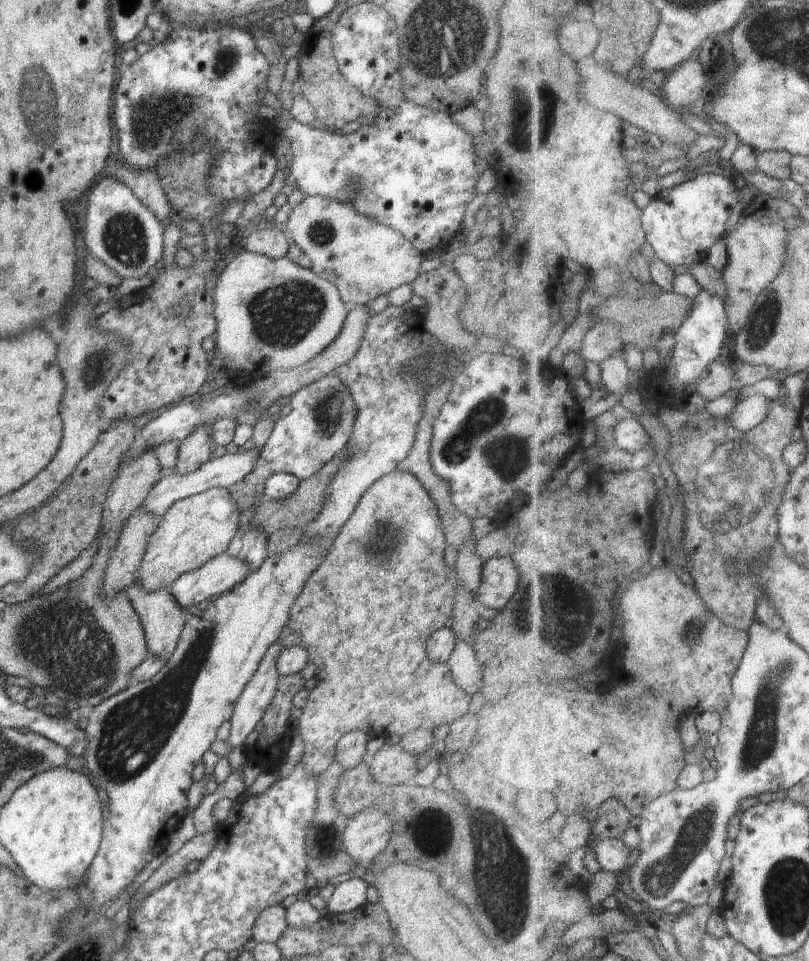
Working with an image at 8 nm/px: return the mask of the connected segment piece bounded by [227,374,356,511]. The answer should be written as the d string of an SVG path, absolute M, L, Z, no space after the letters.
M336 374L304 386L290 397L285 412L274 418L274 429L266 446L260 451L253 472L227 489L240 511L250 508L256 498L261 498L261 502L264 500L262 490L272 474L287 473L300 481L311 480L316 472L331 462L336 454L344 451L348 444L348 438L354 430L356 408L346 384Z

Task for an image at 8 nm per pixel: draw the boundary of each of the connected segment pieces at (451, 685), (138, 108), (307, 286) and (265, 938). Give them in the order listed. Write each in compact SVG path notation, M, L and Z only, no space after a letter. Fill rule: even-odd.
M395 469L374 482L360 498L321 566L308 578L292 606L286 631L301 634L301 647L317 670L317 685L310 691L302 716L298 718L298 734L304 742L299 764L310 770L310 774L320 776L330 767L338 740L348 732L366 732L370 740L388 738L386 732L368 732L368 724L382 726L384 722L384 692L386 728L394 734L400 730L400 737L410 730L433 730L450 725L468 711L473 697L454 682L446 663L430 662L426 651L428 638L453 616L456 588L460 582L456 572L445 564L446 546L434 502L410 472Z
M173 22L170 28L170 34L166 36L166 40L162 42L151 42L152 48L146 52L143 56L139 56L138 60L134 62L131 66L128 66L128 70L124 74L120 75L120 79L116 80L116 86L113 94L113 122L116 124L116 130L118 130L118 152L120 153L120 160L128 166L128 168L134 168L134 170L150 170L150 168L156 168L158 165L158 160L166 158L166 156L172 156L172 152L176 154L180 148L188 146L188 142L192 140L192 136L196 134L196 130L200 128L204 132L204 136L208 140L212 140L212 146L214 146L214 154L212 154L212 170L208 174L208 192L210 194L216 194L224 200L224 205L230 200L236 200L236 198L244 198L248 201L252 196L256 196L258 192L262 192L273 178L278 170L278 162L276 157L273 156L271 149L269 149L268 144L264 144L260 141L259 135L262 134L262 130L265 124L260 128L259 134L254 134L252 132L252 122L251 120L260 116L264 119L257 111L258 104L262 102L262 96L258 92L266 92L267 90L267 80L268 74L270 74L270 64L266 60L266 56L258 50L257 44L254 42L254 37L251 36L246 31L238 31L237 26L233 26L232 23L221 24L217 28L200 28L200 30L192 30L188 28L186 24L181 22Z
M243 251L238 256L234 257L230 264L224 268L224 271L219 275L219 283L217 287L214 288L214 313L213 316L216 320L216 347L214 349L213 355L218 355L223 363L222 368L217 371L223 378L227 380L234 381L240 373L245 376L247 381L254 382L257 379L263 378L268 374L268 372L276 370L289 370L302 364L308 363L321 354L336 338L338 334L342 331L345 319L347 318L348 312L344 308L344 302L340 298L339 291L336 286L330 284L326 280L319 278L314 274L311 269L304 269L294 264L287 257L282 259L272 259L268 256L252 253L248 251Z
M274 905L258 916L252 928L253 938L257 943L276 944L287 928L286 909L282 905Z

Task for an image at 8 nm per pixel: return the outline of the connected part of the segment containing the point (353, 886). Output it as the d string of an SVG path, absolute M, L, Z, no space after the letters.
M350 878L342 884L338 884L330 898L326 910L329 914L350 913L368 904L367 892L370 885L367 885L364 878Z

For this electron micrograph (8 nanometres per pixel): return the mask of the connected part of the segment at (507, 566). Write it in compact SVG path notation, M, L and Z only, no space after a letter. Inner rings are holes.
M490 558L482 568L480 588L476 595L481 609L502 612L521 586L522 576L513 558Z

